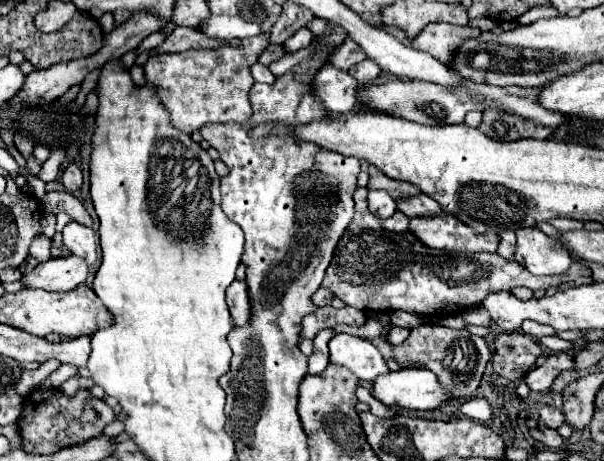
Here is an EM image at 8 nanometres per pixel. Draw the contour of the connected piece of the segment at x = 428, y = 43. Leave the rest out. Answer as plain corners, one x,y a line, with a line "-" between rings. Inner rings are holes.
447,22
427,24
427,28
423,28
423,32
411,42
411,46
425,50
437,60
443,60
443,64
447,64
447,60
451,60
451,52
455,50
455,44
461,44
463,38
471,38
479,34
481,30
469,26
455,26

